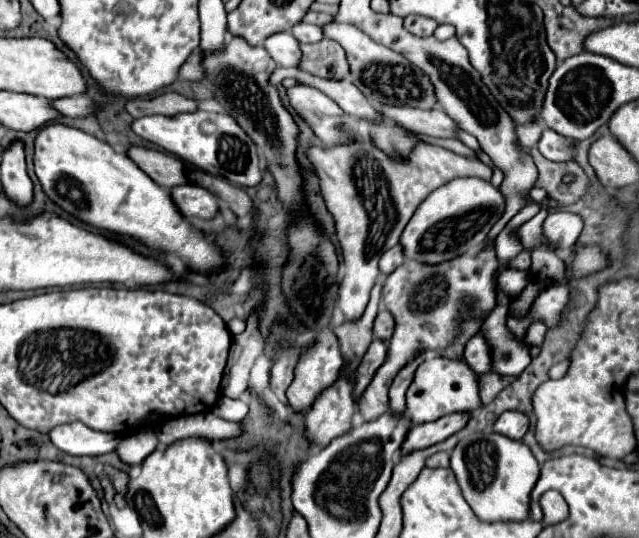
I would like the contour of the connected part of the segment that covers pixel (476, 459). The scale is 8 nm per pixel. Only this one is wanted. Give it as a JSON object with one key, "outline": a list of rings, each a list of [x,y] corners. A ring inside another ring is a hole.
{"outline":[[[473,432],[459,440],[451,452],[451,470],[457,476],[463,498],[483,522],[521,522],[529,518],[531,490],[539,478],[539,462],[529,446],[503,434]]]}

